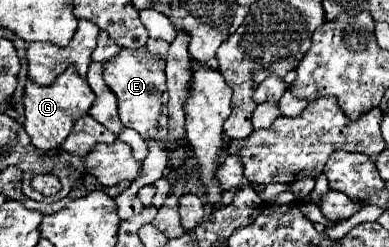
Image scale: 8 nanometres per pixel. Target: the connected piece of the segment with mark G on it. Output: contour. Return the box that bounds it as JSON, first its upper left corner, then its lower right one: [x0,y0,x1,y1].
[24,66,96,150]

